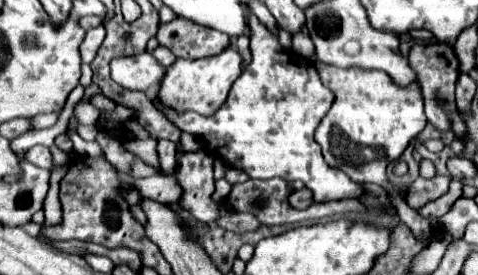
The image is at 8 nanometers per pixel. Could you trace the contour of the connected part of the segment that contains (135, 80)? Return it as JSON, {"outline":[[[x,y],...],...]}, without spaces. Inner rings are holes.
{"outline":[[[149,52],[115,58],[111,62],[111,78],[127,90],[147,92],[149,88],[157,86],[163,80],[163,76],[165,68]]]}

